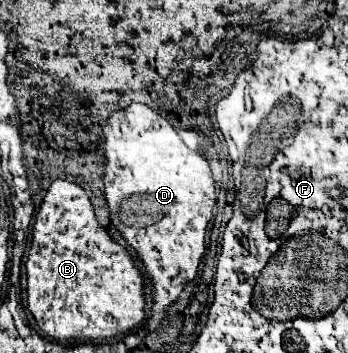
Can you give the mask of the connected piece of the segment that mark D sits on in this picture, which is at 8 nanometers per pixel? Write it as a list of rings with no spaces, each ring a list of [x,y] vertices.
[[[130,104],[128,108],[114,112],[104,126],[104,136],[104,192],[110,208],[110,220],[114,228],[122,232],[126,242],[136,248],[138,258],[154,282],[154,304],[146,326],[140,330],[144,336],[148,332],[154,332],[166,320],[168,308],[178,300],[182,284],[174,284],[174,278],[180,272],[196,276],[198,264],[206,252],[206,228],[212,218],[212,206],[216,202],[214,178],[204,154],[190,150],[182,142],[178,130],[146,104]]]

